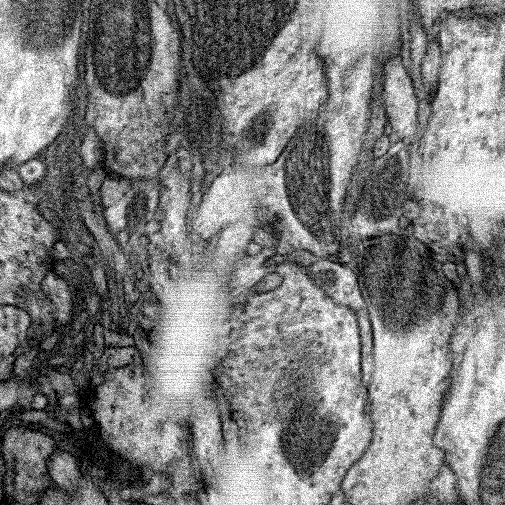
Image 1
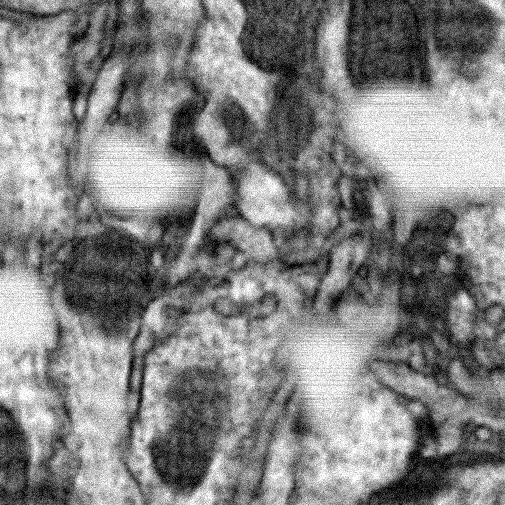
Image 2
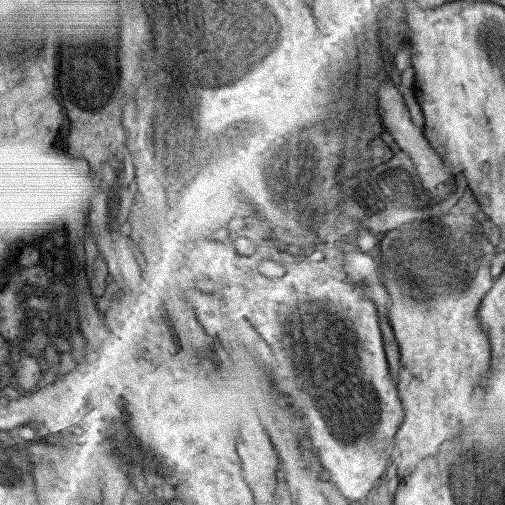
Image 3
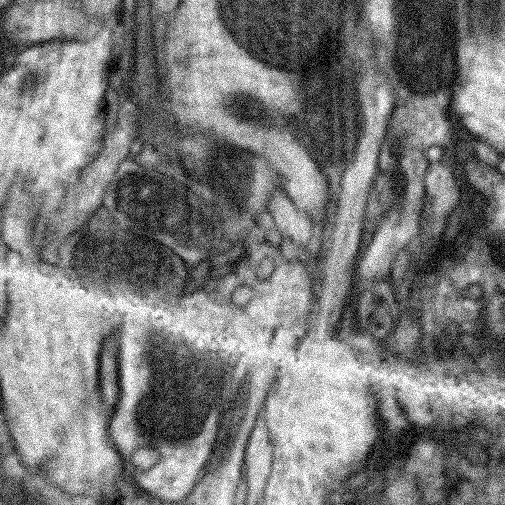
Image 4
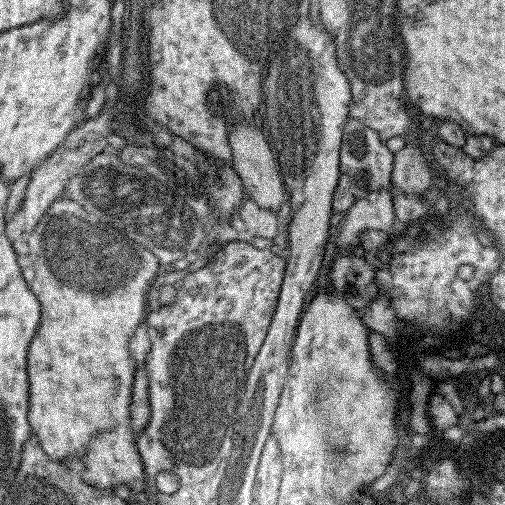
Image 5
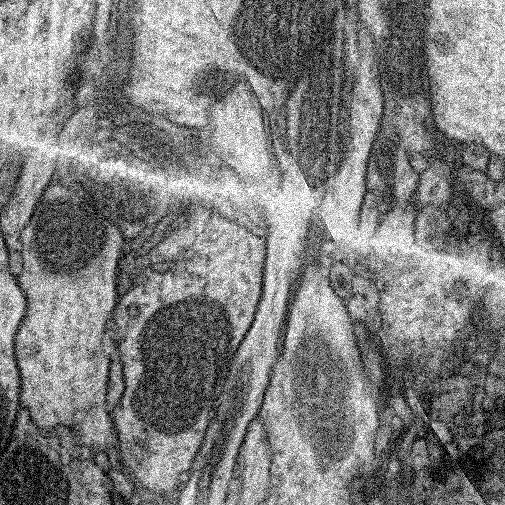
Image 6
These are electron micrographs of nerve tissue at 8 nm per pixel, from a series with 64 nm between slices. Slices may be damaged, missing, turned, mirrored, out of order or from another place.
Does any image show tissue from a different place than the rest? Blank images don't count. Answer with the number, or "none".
none

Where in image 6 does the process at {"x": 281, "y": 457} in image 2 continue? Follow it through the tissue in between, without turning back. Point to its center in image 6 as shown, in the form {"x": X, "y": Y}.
{"x": 253, "y": 461}

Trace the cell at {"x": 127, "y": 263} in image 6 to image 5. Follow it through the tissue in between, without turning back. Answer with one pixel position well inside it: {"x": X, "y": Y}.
{"x": 167, "y": 292}

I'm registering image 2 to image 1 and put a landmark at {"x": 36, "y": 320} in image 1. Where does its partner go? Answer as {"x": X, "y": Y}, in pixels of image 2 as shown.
{"x": 490, "y": 344}

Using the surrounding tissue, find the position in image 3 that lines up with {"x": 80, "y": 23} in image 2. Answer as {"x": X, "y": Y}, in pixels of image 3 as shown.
{"x": 405, "y": 28}

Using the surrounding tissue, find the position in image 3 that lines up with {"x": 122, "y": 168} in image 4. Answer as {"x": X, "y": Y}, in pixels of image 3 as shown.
{"x": 407, "y": 163}

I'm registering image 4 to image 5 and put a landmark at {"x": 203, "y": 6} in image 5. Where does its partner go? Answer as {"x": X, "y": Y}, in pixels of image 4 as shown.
{"x": 211, "y": 21}

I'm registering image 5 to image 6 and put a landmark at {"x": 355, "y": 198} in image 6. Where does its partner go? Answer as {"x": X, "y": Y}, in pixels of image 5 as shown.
{"x": 332, "y": 180}

